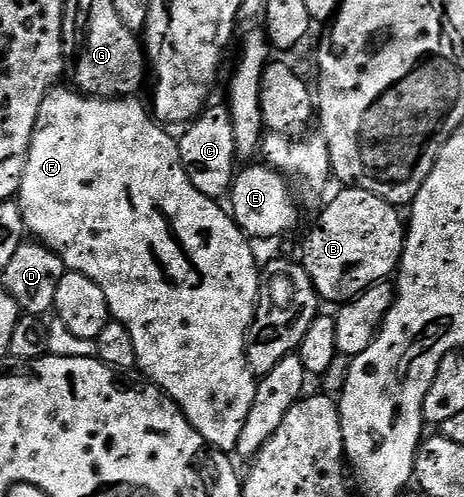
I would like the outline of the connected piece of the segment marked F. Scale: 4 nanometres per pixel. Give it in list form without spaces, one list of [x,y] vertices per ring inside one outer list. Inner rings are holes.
[[[56,86],[41,104],[41,114],[37,114],[37,126],[33,142],[29,146],[29,158],[25,162],[25,174],[19,187],[17,203],[23,215],[23,226],[31,232],[38,243],[53,250],[63,260],[68,272],[80,272],[85,278],[93,278],[105,294],[112,317],[120,320],[133,337],[133,347],[137,349],[137,368],[150,383],[159,388],[175,405],[183,411],[183,416],[201,434],[212,448],[228,454],[234,453],[237,438],[241,438],[241,429],[245,418],[249,418],[249,406],[253,406],[257,377],[247,365],[247,332],[255,320],[255,306],[259,302],[261,283],[261,264],[255,261],[252,241],[246,232],[235,224],[235,218],[219,200],[210,200],[185,174],[181,162],[178,139],[170,136],[162,123],[153,119],[148,105],[139,98],[104,98],[86,95],[74,87]]]

